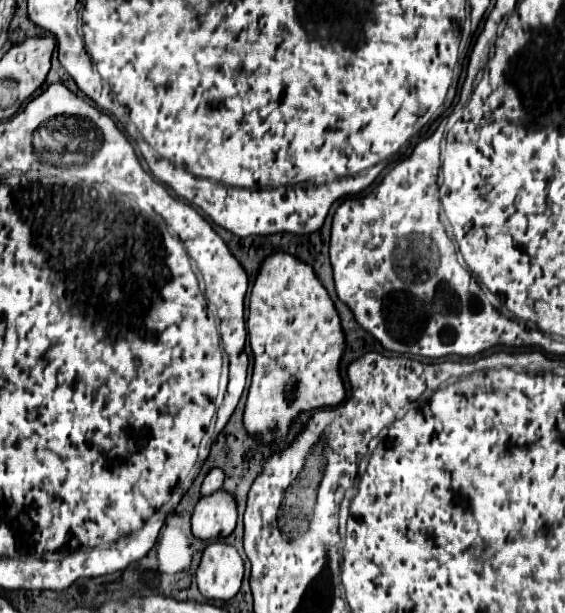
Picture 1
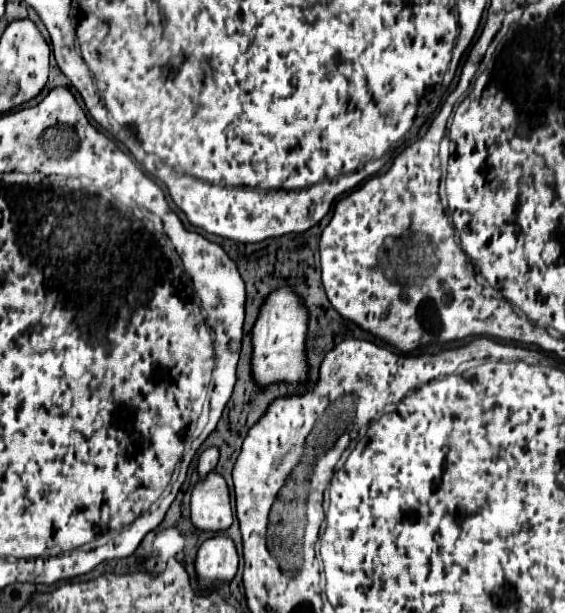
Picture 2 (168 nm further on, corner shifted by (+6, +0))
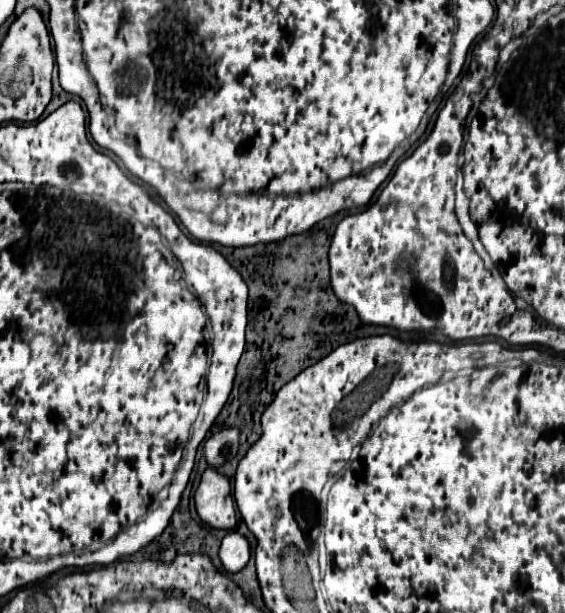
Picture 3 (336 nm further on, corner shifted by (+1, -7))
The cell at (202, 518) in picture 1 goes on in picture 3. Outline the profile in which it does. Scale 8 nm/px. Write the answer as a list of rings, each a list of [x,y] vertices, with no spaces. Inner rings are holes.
[[[207,468],[201,476],[201,486],[195,490],[195,508],[199,518],[211,528],[235,528],[235,504],[231,498],[229,480],[215,468]]]

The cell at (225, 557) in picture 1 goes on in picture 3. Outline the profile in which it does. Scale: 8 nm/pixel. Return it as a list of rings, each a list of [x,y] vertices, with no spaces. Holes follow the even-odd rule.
[[[229,532],[219,546],[219,560],[229,574],[239,572],[249,562],[249,542],[241,534]]]

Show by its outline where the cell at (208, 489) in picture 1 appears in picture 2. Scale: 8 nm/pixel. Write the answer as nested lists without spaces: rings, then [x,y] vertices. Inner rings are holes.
[[[208,447],[200,453],[200,459],[198,459],[198,473],[200,477],[202,475],[208,475],[208,471],[214,471],[216,463],[218,463],[218,447]]]

